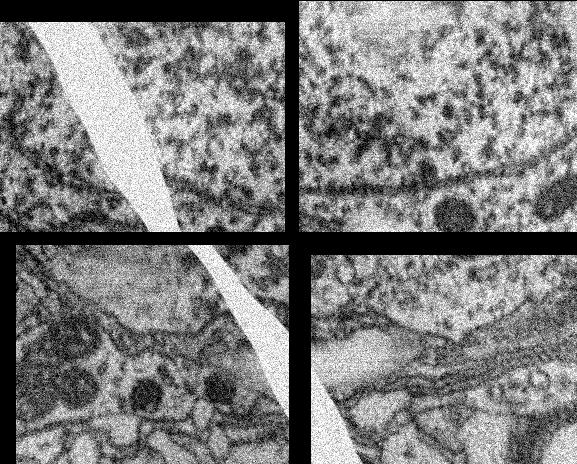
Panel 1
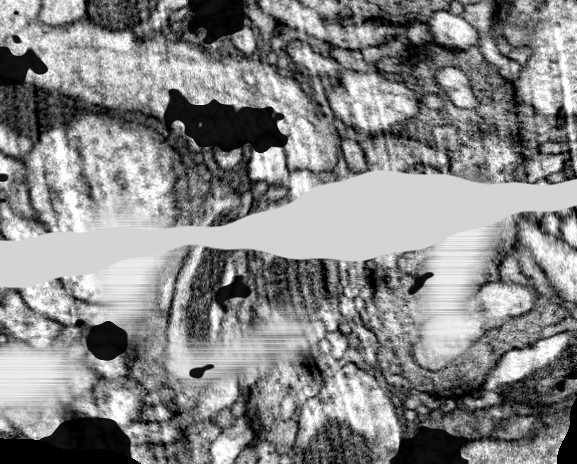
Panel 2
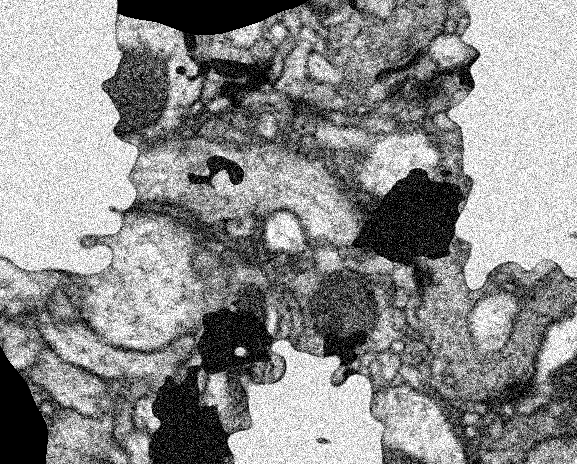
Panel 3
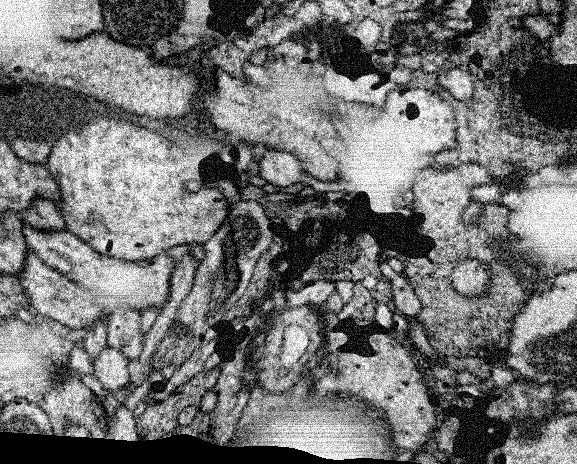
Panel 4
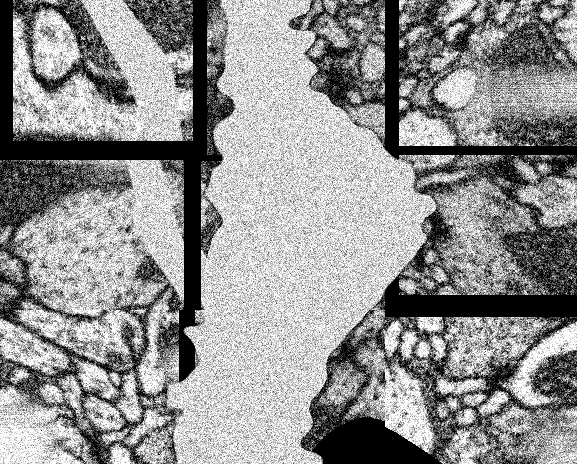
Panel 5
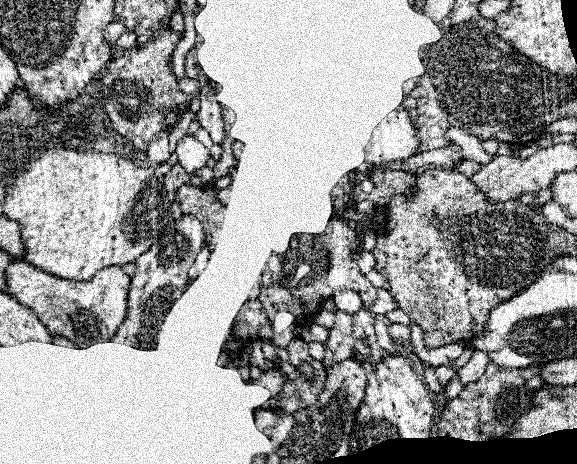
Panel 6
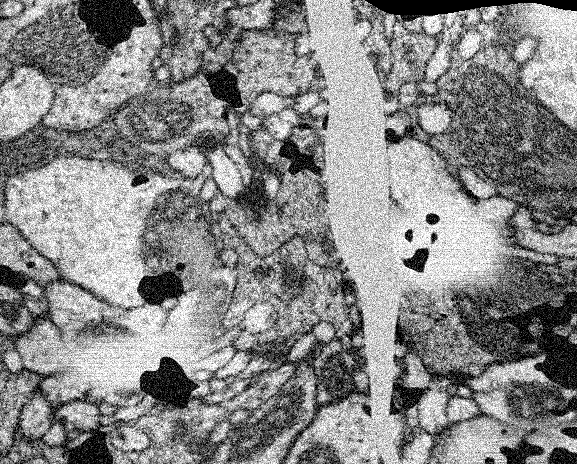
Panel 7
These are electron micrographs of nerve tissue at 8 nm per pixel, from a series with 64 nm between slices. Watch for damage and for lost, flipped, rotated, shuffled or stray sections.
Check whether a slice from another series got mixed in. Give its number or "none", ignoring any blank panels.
1

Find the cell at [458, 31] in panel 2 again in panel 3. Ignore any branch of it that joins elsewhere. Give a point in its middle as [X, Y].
[448, 50]

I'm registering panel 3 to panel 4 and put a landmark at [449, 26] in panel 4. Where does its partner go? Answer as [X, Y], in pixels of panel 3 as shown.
[429, 69]

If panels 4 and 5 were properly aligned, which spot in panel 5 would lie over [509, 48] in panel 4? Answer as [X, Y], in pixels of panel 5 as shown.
[511, 34]

